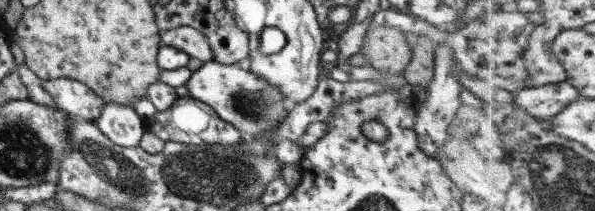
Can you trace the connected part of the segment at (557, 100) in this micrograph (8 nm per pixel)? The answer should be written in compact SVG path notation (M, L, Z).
M569 82L549 84L536 88L526 88L516 93L515 102L534 117L548 120L570 103L574 103L578 97L577 89Z

